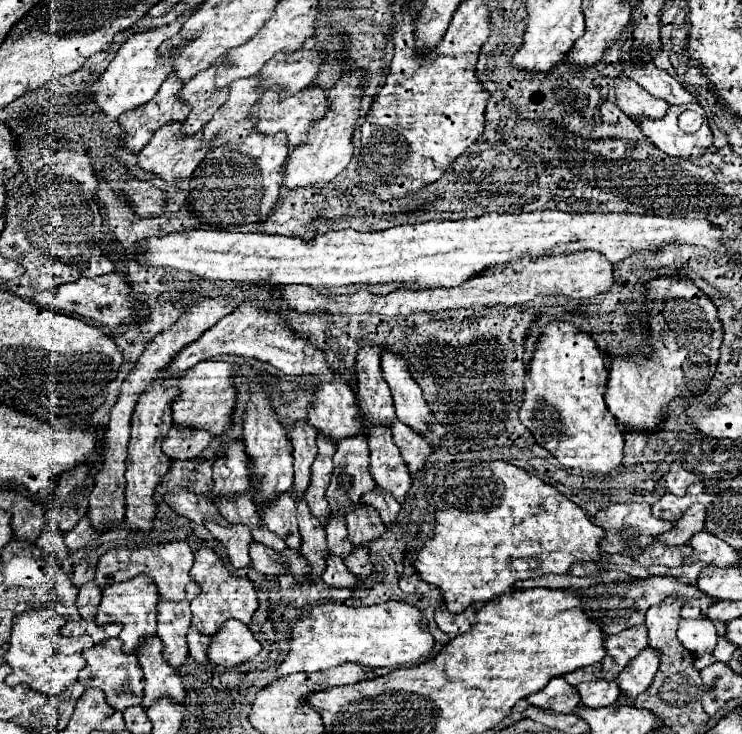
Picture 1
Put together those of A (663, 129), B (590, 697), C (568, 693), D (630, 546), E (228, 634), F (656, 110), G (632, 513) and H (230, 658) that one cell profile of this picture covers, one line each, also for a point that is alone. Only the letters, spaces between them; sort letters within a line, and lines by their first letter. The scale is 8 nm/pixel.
A
B
C
D G
E H
F

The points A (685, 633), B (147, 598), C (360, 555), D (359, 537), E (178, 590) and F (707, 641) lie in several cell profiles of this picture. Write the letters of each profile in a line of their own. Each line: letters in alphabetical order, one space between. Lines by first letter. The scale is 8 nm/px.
A F
B
C
D
E

